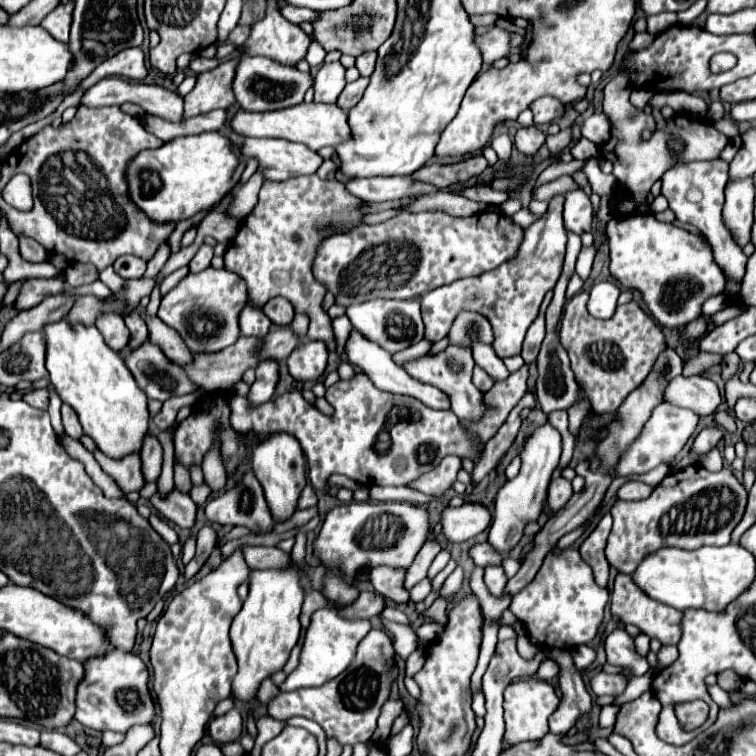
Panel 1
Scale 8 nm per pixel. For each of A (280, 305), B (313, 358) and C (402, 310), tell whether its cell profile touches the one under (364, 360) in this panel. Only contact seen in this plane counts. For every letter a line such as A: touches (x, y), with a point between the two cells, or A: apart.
A: apart
B: apart
C: touches (372, 340)

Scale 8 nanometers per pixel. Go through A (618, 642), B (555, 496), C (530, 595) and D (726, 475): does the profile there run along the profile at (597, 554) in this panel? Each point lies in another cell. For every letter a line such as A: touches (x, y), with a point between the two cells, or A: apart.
A: apart
B: apart
C: touches (591, 570)
D: touches (607, 539)

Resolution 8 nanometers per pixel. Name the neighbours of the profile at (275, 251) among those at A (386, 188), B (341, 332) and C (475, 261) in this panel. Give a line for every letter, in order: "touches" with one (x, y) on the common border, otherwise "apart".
A: touches (352, 194)
B: touches (334, 336)
C: touches (318, 251)

